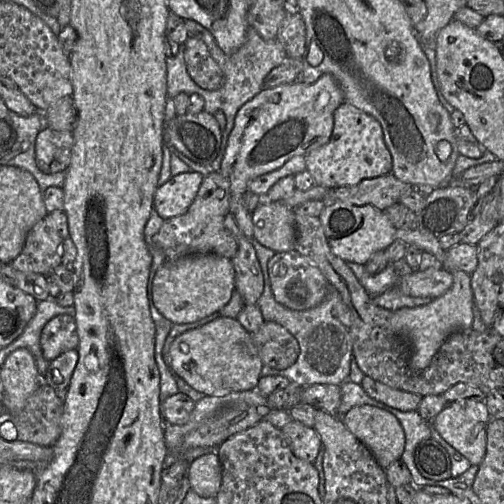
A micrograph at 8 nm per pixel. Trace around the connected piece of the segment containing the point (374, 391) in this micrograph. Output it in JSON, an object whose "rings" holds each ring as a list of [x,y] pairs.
{"rings":[[[364,376],[360,385],[371,398],[400,411],[416,411],[423,397],[391,388],[368,376]]]}

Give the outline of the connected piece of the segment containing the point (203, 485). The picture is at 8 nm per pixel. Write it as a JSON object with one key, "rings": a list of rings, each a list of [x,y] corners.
{"rings":[[[215,453],[205,454],[193,460],[186,474],[190,489],[202,498],[215,497],[222,482],[222,469]]]}

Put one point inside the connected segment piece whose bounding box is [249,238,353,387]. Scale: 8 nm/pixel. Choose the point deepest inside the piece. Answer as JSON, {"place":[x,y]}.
{"place":[325,344]}

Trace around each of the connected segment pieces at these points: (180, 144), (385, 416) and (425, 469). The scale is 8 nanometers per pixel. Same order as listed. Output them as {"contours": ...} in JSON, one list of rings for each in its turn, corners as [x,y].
{"contours":[[[[202,111],[197,114],[185,113],[176,115],[164,127],[164,145],[169,146],[172,152],[180,152],[192,161],[207,165],[212,163],[219,154],[222,142],[222,131],[215,116]]],[[[371,405],[350,409],[342,421],[347,429],[373,454],[384,470],[400,459],[405,433],[399,420],[390,412]]],[[[428,438],[416,447],[415,465],[420,474],[431,480],[441,481],[451,477],[451,459],[444,447]]]]}

